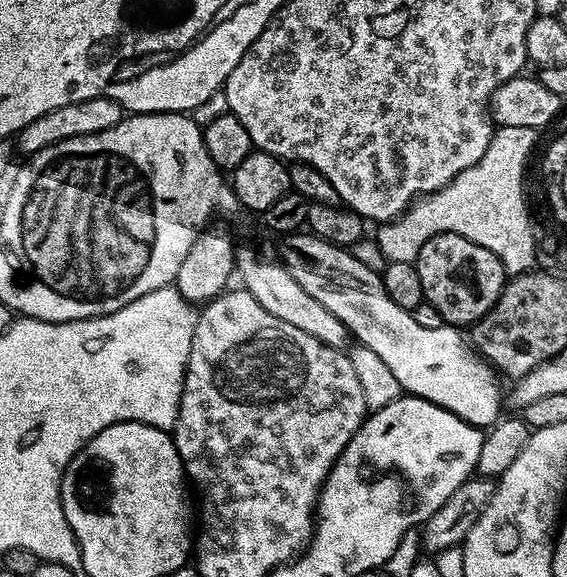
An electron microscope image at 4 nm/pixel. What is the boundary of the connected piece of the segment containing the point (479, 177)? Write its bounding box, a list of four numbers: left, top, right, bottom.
[374,126,538,275]

